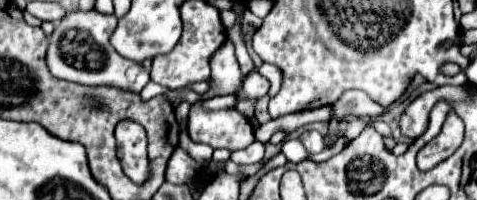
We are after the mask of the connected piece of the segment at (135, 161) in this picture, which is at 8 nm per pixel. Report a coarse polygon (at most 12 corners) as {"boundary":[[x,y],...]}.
{"boundary":[[134,120],[116,126],[117,156],[136,184],[150,178],[146,130]]}

